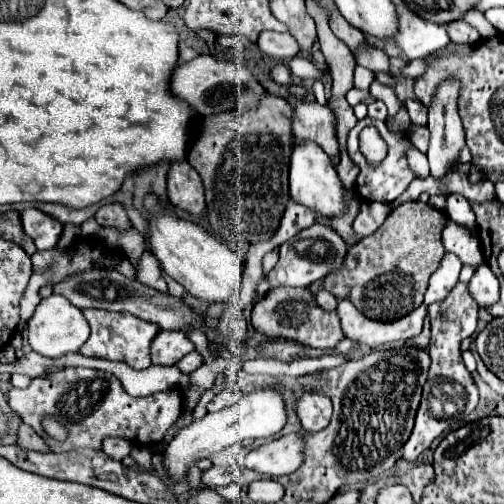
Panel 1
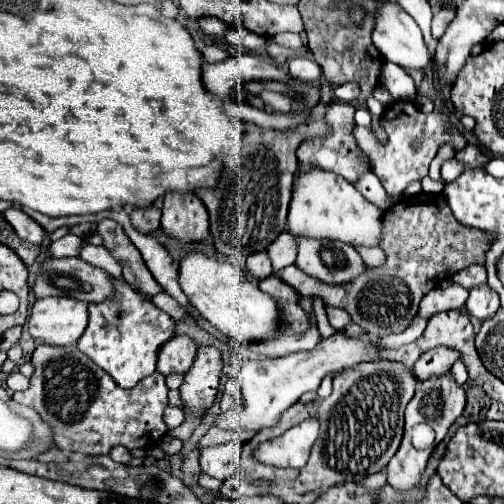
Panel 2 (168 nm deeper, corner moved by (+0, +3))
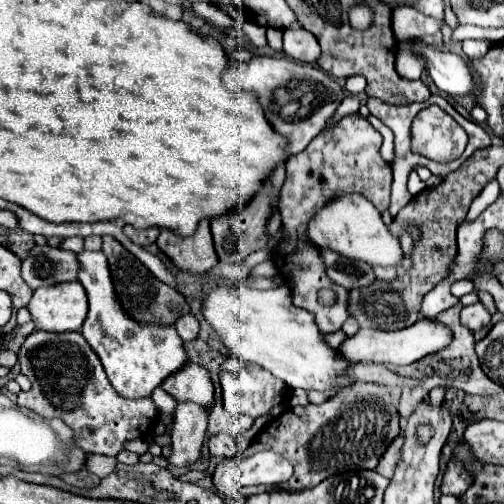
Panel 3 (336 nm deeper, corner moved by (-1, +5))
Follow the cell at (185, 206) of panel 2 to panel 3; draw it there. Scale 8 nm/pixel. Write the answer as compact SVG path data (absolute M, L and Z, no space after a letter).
M202 221L192 237L176 237L170 231L160 231L160 237L156 241L160 251L172 259L172 263L188 273L206 273L216 263L216 251L212 245L212 233L210 233L210 221Z

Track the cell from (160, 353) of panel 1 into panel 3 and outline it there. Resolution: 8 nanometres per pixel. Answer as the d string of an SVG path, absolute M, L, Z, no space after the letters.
M188 361L178 373L168 377L162 383L162 389L166 393L170 393L178 403L188 401L188 403L196 403L208 411L212 409L214 387L210 381L210 373L192 361Z

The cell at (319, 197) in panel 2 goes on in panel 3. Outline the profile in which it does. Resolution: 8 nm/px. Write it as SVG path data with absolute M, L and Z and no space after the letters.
M344 193L344 197L326 203L308 223L308 237L320 249L332 249L348 259L358 259L372 267L398 267L404 257L398 239L388 231L382 221L382 215L366 197L356 193Z

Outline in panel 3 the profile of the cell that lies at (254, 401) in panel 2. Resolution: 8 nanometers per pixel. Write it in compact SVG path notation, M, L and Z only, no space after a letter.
M418 319L412 327L402 329L402 331L376 331L376 329L360 329L354 337L348 337L338 349L344 353L348 361L358 361L358 363L390 363L390 365L408 365L416 363L426 355L432 355L444 347L448 347L452 341L452 333L446 325L440 325L438 321L426 321Z

